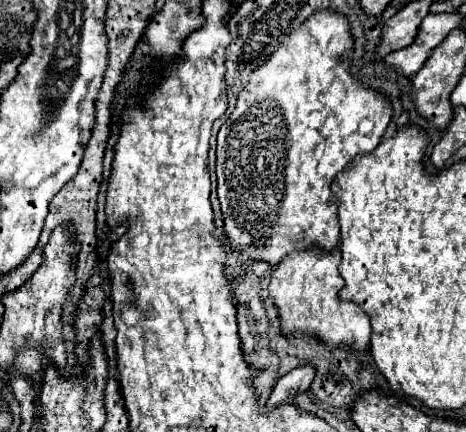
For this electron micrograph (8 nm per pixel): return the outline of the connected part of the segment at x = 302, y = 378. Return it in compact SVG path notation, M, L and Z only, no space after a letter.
M299 366L295 370L291 370L289 374L285 374L283 378L277 380L271 396L267 398L267 408L275 408L275 406L283 404L287 398L307 392L313 378L315 378L315 370L311 366Z

